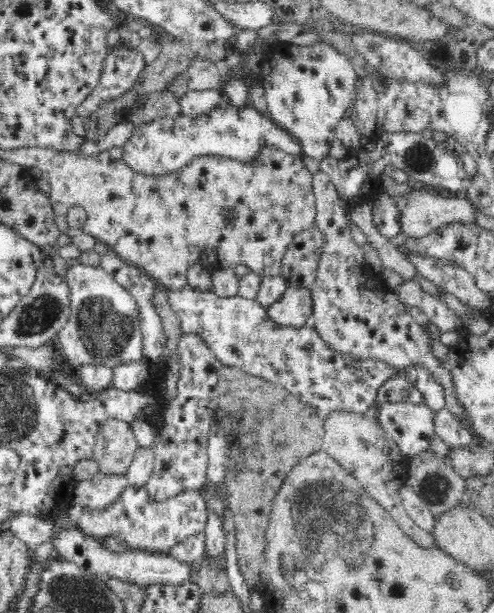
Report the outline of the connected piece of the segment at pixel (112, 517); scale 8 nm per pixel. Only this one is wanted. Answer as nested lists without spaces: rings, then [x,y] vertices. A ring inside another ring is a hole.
[[[130,483],[121,495],[100,508],[83,505],[82,516],[75,525],[100,540],[112,537],[129,550],[165,553],[170,547],[203,534],[206,519],[206,499],[202,491],[185,490],[161,499],[153,498],[145,485]]]

